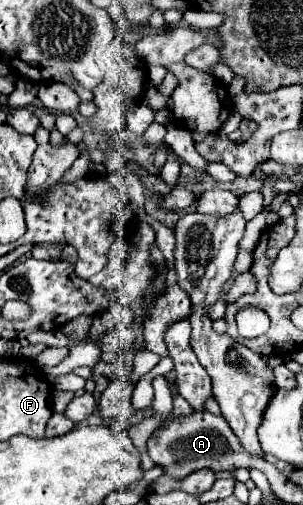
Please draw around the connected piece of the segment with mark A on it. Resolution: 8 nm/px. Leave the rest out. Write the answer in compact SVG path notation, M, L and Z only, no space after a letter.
M194 411L186 417L172 417L148 439L146 443L148 455L156 465L164 469L166 475L174 479L184 479L186 475L200 469L210 469L216 473L216 471L234 471L238 467L254 467L254 463L258 465L260 459L242 453L240 441L226 425L228 425L226 419L212 415L208 411Z

